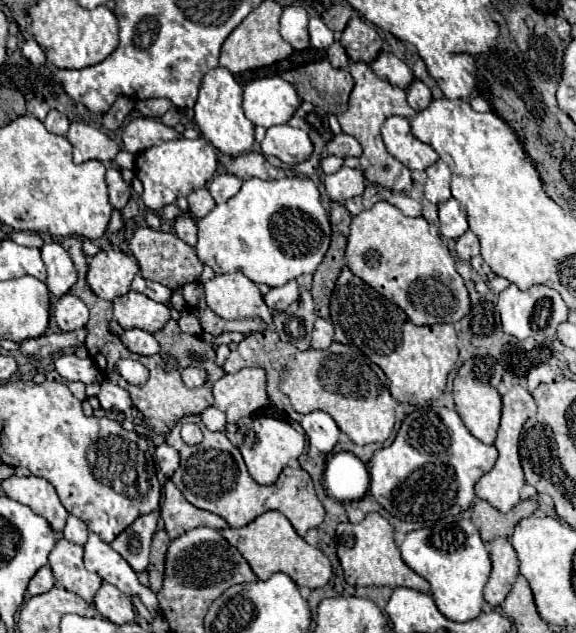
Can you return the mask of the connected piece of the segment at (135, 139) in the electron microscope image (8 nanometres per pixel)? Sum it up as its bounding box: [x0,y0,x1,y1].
[123,116,181,154]

